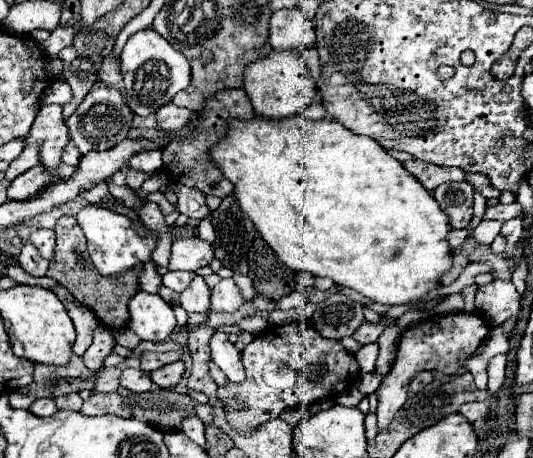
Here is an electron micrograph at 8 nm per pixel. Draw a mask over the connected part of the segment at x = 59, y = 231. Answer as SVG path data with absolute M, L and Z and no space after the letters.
M64 215L56 223L56 255L54 261L50 263L48 277L56 279L62 287L66 287L76 299L80 299L84 305L88 305L106 327L126 327L128 325L128 301L140 291L138 285L138 275L142 271L140 265L132 267L130 271L122 275L112 275L112 277L102 277L96 273L92 261L88 259L86 251L86 239L82 229L78 227L78 221L74 215Z

